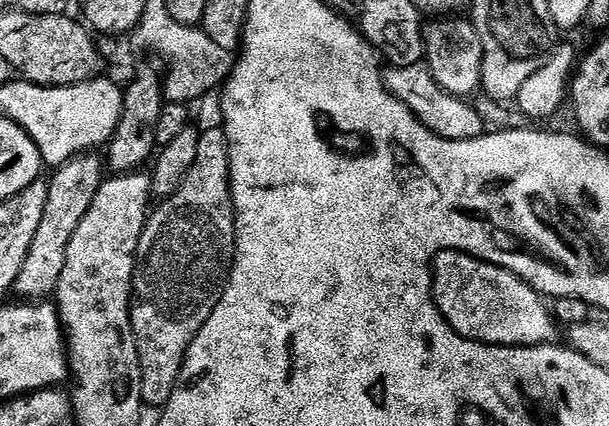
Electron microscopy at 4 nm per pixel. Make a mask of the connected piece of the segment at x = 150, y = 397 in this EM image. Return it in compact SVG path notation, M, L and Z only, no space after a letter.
M224 129L205 130L199 140L199 152L195 155L195 164L187 172L183 184L171 197L164 199L160 203L161 207L154 209L149 217L145 220L145 227L139 240L137 249L137 263L133 269L133 305L129 308L131 324L133 325L133 335L137 341L137 351L139 352L139 364L141 365L141 400L146 407L157 406L163 408L171 400L171 396L177 387L177 381L181 375L181 369L185 363L185 356L188 354L199 328L207 324L207 316L215 312L215 304L219 304L221 294L225 291L225 284L229 276L230 269L233 265L233 256L237 244L237 229L233 223L233 197L229 187L229 141L225 135Z

